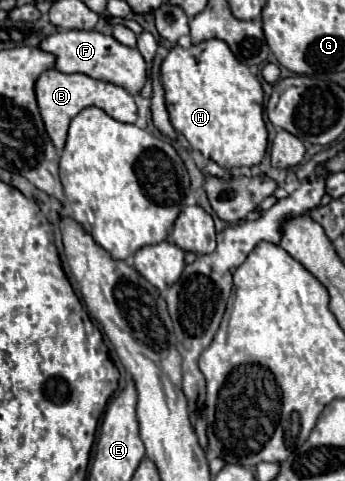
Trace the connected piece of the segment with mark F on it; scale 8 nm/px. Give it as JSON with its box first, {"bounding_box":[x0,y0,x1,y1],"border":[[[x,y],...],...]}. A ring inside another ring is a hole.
{"bounding_box":[40,31,146,95],"border":[[[64,31],[46,37],[40,49],[56,55],[56,69],[62,73],[84,73],[100,81],[114,83],[124,87],[132,95],[140,95],[142,87],[146,85],[146,61],[138,49],[126,47],[118,43],[112,35],[104,35],[98,31]]]}

